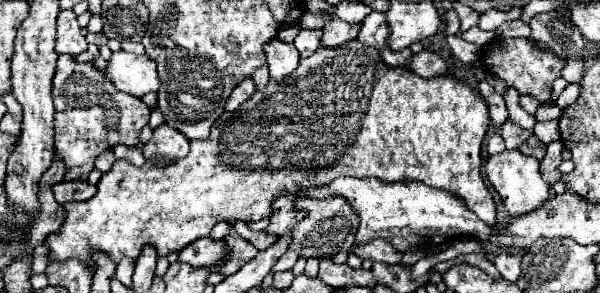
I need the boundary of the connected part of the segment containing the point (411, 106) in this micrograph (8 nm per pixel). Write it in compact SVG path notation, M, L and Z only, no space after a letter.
M353 39L353 41L345 43L345 45L339 45L339 47L319 45L319 49L311 57L299 61L297 69L289 77L285 77L285 81L271 79L267 83L267 87L263 91L255 91L253 97L245 105L241 105L241 109L237 109L233 113L225 111L213 123L213 129L211 129L209 139L205 139L205 141L193 141L191 143L191 151L189 151L187 157L177 159L177 161L171 161L167 165L155 165L151 159L147 159L141 167L131 165L131 161L127 161L127 159L117 159L113 163L111 171L109 173L103 173L101 181L97 183L97 195L95 197L91 197L89 201L83 201L83 203L67 203L65 205L65 209L67 209L65 223L61 225L59 233L49 235L49 239L45 243L49 247L49 251L51 251L51 261L75 257L75 259L79 259L83 263L93 265L93 269L95 269L95 261L91 257L91 251L93 249L101 249L101 251L109 253L113 257L113 261L119 263L121 257L137 259L139 257L139 251L143 249L145 243L153 243L159 255L169 255L171 251L185 249L189 243L193 243L199 237L207 237L209 231L219 221L227 221L227 223L235 223L235 221L259 221L271 215L271 203L273 203L273 199L277 195L281 195L281 193L291 193L293 195L293 189L295 191L303 191L303 189L309 189L309 187L321 187L321 185L331 183L333 179L345 177L345 175L351 175L351 177L377 177L377 179L381 179L385 183L413 179L413 181L421 181L421 183L425 183L429 187L453 191L453 195L457 195L463 201L467 201L467 207L483 223L487 223L487 225L493 227L495 225L495 203L493 203L493 197L491 197L491 193L487 191L487 187L483 183L483 177L481 177L481 143L483 143L483 137L485 137L487 127L489 127L485 99L477 91L473 91L473 87L469 87L465 81L455 79L453 75L437 75L437 77L431 77L431 79L421 79L415 73L409 73L409 69L405 69L405 67L389 67L387 71L383 71L381 75L375 77L375 67L383 69L387 65L381 61L381 55L379 55L377 49L367 47L367 45L359 43L357 39Z

